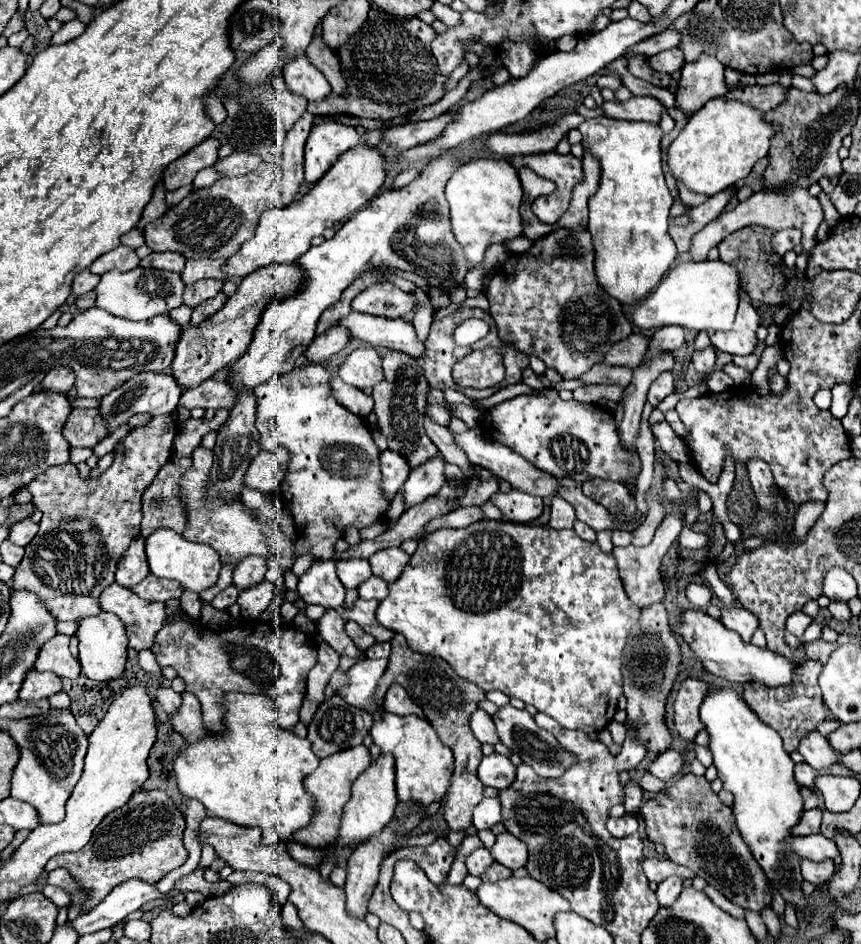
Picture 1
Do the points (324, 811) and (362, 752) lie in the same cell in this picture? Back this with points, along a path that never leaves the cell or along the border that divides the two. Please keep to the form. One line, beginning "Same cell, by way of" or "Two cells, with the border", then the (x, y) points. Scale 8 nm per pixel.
Same cell, by way of (340, 778)

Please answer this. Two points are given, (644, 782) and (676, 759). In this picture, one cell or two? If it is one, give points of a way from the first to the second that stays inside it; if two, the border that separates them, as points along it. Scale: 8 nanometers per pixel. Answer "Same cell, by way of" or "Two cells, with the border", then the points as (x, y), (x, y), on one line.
Two cells, with the border (645, 769), (646, 771), (649, 771), (651, 774), (653, 774), (653, 776), (659, 778), (659, 780), (664, 780), (667, 782)

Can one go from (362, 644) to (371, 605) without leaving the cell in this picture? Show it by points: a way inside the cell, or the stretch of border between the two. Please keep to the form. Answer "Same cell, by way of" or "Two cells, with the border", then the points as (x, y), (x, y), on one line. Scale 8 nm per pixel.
Two cells, with the border (346, 623), (348, 621), (356, 622), (365, 632), (367, 632), (367, 634), (371, 634), (371, 636), (373, 636), (373, 638), (376, 640), (376, 642)

